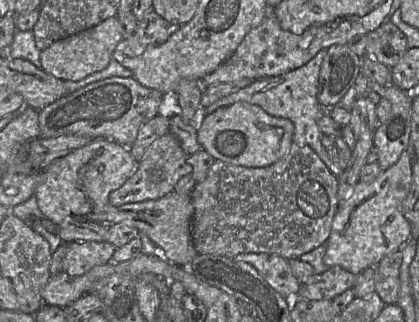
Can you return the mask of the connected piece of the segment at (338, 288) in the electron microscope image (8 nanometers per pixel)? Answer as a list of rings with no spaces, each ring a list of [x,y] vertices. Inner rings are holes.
[[[329,267],[327,271],[322,274],[315,274],[305,284],[301,284],[297,297],[305,300],[333,300],[336,296],[340,295],[347,289],[353,288],[357,275],[339,267]]]

